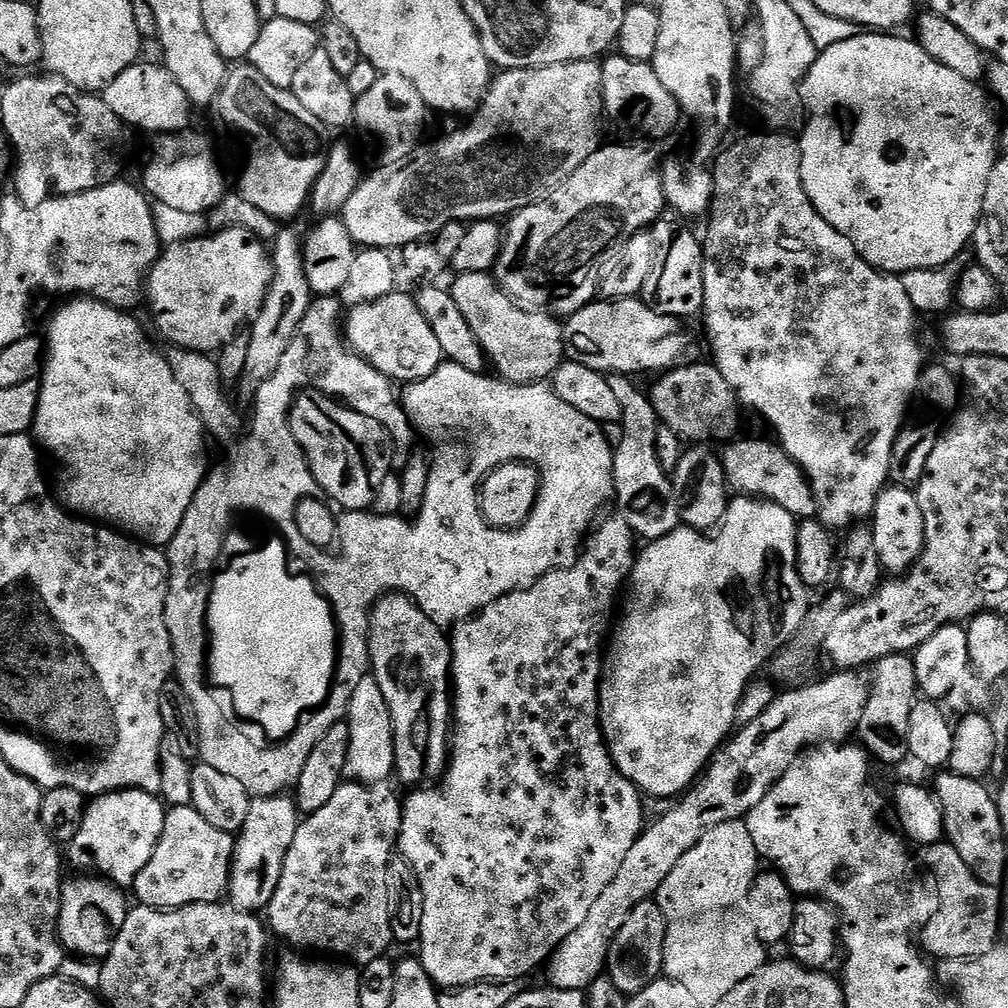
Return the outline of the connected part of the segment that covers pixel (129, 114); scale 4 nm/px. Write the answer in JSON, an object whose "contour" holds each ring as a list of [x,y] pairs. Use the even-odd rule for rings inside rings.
{"contour":[[[137,62],[114,78],[110,86],[105,88],[103,98],[110,110],[117,114],[121,121],[129,127],[136,126],[155,135],[172,135],[181,133],[189,127],[192,103],[182,86],[174,81],[164,65],[144,64]]]}

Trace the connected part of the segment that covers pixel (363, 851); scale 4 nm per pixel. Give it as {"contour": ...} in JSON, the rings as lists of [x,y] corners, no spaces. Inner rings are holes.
{"contour":[[[355,782],[341,783],[338,790],[334,790],[334,798],[322,806],[322,810],[305,815],[300,821],[298,830],[295,831],[293,845],[287,851],[286,860],[283,862],[282,878],[279,879],[279,886],[274,892],[274,898],[269,902],[266,909],[266,918],[269,929],[276,933],[288,943],[298,947],[295,949],[322,950],[330,954],[350,958],[357,965],[363,966],[372,961],[383,959],[387,954],[388,948],[393,947],[393,920],[390,910],[389,886],[387,885],[387,875],[389,866],[394,859],[394,855],[399,843],[400,827],[402,826],[402,800],[392,789],[391,783],[383,784],[357,784]]]}

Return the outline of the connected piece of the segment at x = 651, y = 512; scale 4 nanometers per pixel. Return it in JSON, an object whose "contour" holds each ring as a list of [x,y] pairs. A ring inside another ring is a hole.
{"contour":[[[612,374],[608,376],[610,391],[622,406],[620,425],[623,441],[612,454],[612,482],[615,503],[620,503],[619,515],[632,527],[641,541],[651,542],[668,536],[675,528],[681,527],[680,508],[674,498],[669,473],[660,465],[660,456],[656,453],[656,443],[662,440],[662,425],[652,405],[651,395],[636,384],[631,375]]]}

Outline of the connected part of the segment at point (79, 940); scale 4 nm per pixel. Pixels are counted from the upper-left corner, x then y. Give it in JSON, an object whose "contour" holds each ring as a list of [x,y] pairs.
{"contour":[[[78,876],[78,879],[70,881],[67,879],[61,885],[57,935],[67,951],[97,958],[97,960],[103,960],[108,956],[110,946],[113,945],[114,938],[117,937],[118,930],[122,928],[130,911],[130,903],[128,904],[123,892],[125,891],[119,885],[96,876]]]}

